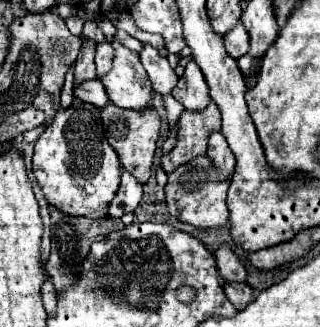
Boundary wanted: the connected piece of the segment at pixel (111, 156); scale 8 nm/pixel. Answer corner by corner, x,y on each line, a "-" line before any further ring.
79,99
69,109
59,109
53,125
35,143
33,173
49,205
73,217
107,217
109,205
119,189
121,165
117,153
103,137
99,109

